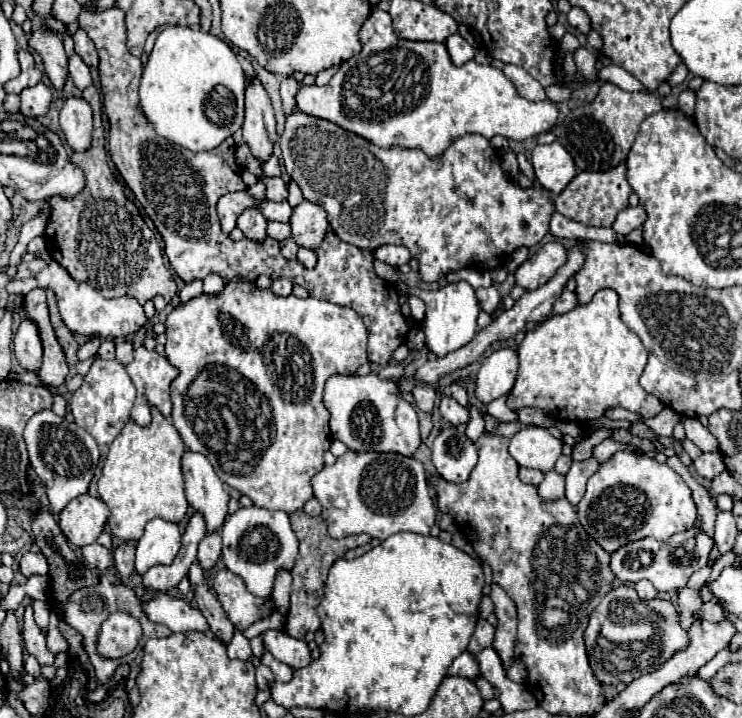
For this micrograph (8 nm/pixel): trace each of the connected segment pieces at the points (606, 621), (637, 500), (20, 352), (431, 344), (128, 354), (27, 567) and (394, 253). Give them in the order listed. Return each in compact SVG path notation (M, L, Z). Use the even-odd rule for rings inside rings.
M632 585L612 589L592 611L584 631L590 667L602 685L618 681L630 683L644 673L654 671L678 649L688 645L688 633L678 623L678 611L670 601L642 601Z
M618 451L608 461L600 465L600 469L588 479L588 489L578 503L578 519L588 535L606 551L614 553L618 547L638 541L644 537L654 537L658 541L666 541L678 531L686 531L696 523L696 503L692 499L690 487L672 471L668 465L658 463L646 455L638 455L634 451Z
M22 317L18 331L14 333L14 351L20 365L28 371L38 371L42 365L42 339L38 333L38 325L28 317Z
M458 281L458 283L448 283L442 285L436 291L416 291L416 295L426 303L426 317L424 317L424 333L426 333L426 345L428 349L438 355L444 357L446 353L458 351L462 349L462 345L468 345L478 327L476 327L476 317L478 317L478 301L474 295L474 289L466 283L466 281Z
M120 341L116 345L116 359L122 363L122 365L128 365L132 361L132 343L130 341Z
M24 553L20 559L20 571L22 575L48 575L48 561L42 557L42 553Z
M382 245L374 251L374 257L378 261L384 261L384 263L392 265L392 267L400 267L400 265L410 261L410 251L402 245Z

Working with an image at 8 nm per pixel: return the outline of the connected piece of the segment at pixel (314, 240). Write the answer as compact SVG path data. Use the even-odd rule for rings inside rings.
M304 201L302 205L294 207L290 225L292 225L292 239L300 247L316 249L328 231L326 211L316 203Z

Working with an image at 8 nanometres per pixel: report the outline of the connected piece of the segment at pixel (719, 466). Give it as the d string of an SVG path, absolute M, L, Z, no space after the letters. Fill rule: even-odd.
M714 451L714 453L702 453L698 459L694 459L694 467L708 481L714 479L716 475L720 475L726 469L724 461L722 461L722 455L718 451Z

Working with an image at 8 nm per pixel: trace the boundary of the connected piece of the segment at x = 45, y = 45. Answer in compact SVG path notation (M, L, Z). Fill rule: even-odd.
M50 29L32 31L28 39L28 47L42 57L44 71L52 81L54 89L62 89L64 79L68 75L68 59L66 59L60 35L50 33Z

